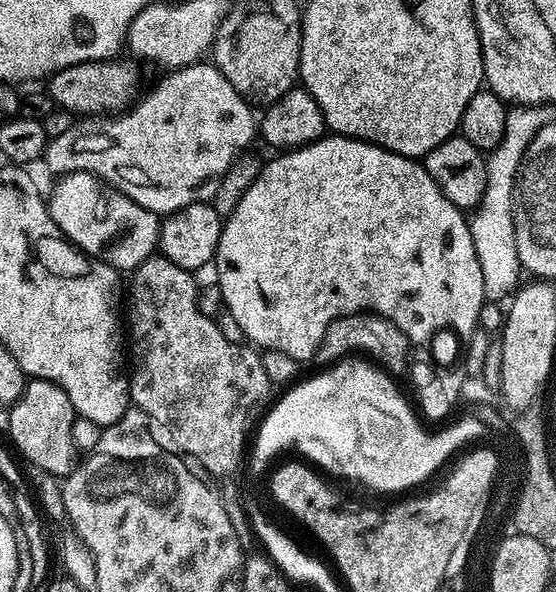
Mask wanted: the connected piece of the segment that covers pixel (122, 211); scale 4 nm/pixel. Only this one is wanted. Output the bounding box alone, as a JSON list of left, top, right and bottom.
[46,174,160,272]

